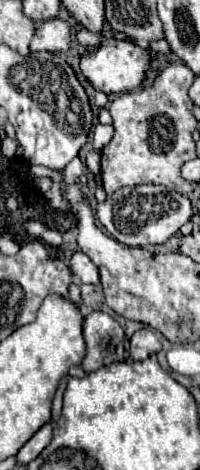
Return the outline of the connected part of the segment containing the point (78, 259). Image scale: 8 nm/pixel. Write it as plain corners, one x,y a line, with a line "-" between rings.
82,252
72,254
72,258
70,258
70,270
84,284
100,284
100,272
98,272
96,264
86,254
82,254

